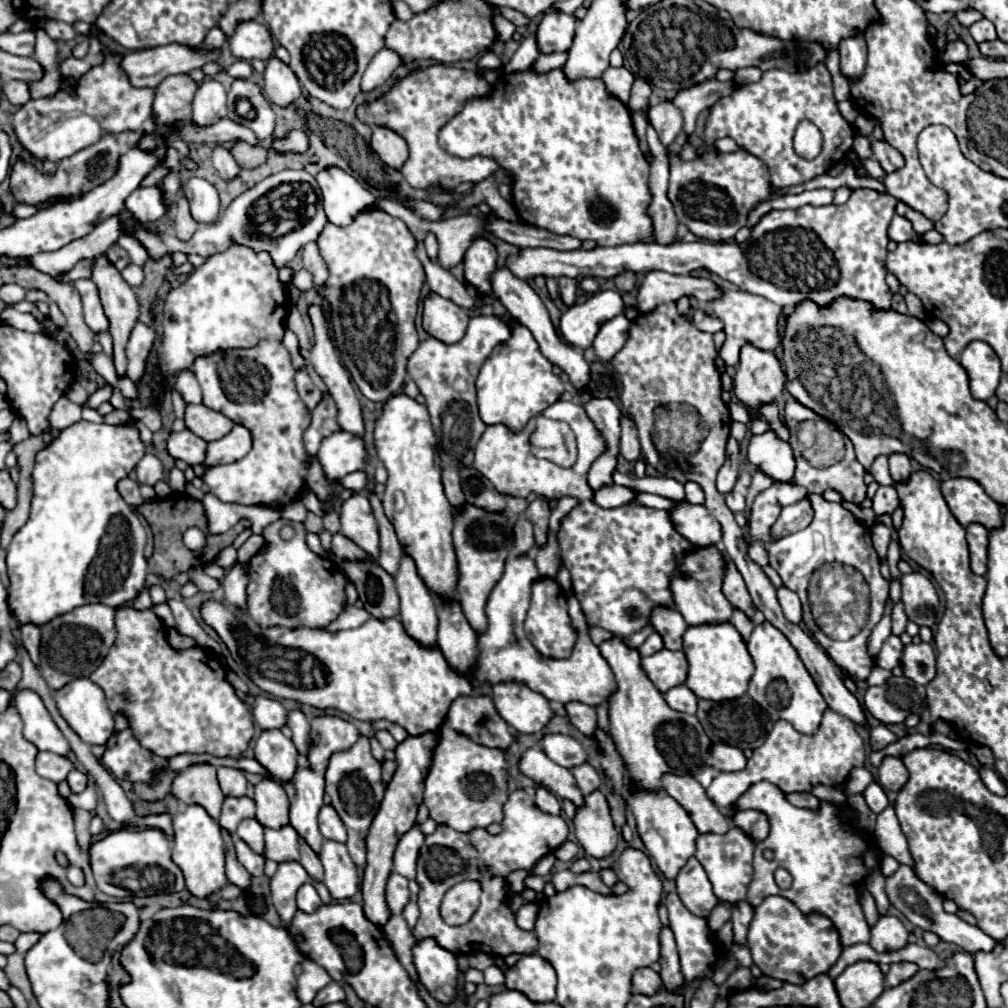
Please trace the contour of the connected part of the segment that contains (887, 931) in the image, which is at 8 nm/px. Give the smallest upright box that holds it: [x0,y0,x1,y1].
[869,915,907,953]

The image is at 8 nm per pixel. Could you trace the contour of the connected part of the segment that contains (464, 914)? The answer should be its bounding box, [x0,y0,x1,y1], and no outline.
[441,881,481,925]

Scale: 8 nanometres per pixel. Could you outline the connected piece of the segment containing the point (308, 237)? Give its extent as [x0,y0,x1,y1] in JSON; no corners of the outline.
[133,171,327,267]

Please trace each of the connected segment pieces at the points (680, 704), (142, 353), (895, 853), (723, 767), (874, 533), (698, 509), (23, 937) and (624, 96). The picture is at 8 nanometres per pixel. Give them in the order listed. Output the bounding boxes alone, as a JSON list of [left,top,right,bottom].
[[665,685,697,715],[127,323,155,383],[873,805,913,865],[709,743,747,773],[871,523,891,559],[669,501,721,545],[15,931,41,953],[603,67,635,103]]

